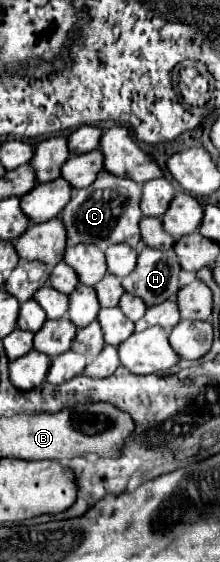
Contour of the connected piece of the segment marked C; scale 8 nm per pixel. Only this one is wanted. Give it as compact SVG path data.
M100 171L98 179L90 187L74 191L70 203L62 211L62 221L68 233L68 245L94 243L100 249L106 249L114 243L128 243L132 247L138 247L140 219L140 185L124 177L116 177L108 171Z

